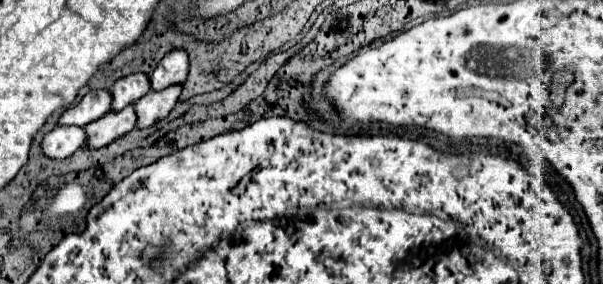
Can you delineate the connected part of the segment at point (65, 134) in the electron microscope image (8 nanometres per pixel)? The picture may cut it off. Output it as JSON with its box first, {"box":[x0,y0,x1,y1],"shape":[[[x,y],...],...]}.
{"box":[42,127,86,159],"shape":[[[56,127],[44,137],[42,151],[50,159],[64,159],[84,145],[86,145],[84,127]]]}

